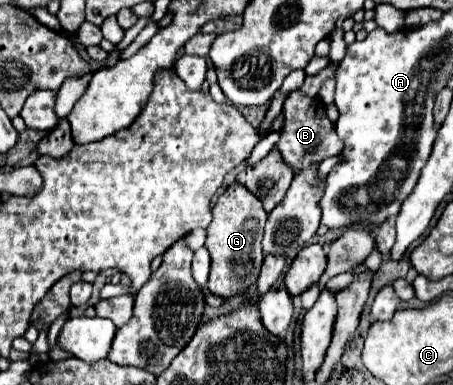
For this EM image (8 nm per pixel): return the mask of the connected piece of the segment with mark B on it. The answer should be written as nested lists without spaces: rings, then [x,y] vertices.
[[[300,90],[292,92],[288,96],[288,100],[284,102],[284,128],[282,128],[282,136],[276,144],[276,148],[280,150],[284,162],[294,170],[302,170],[308,168],[310,164],[318,164],[328,156],[336,156],[342,152],[344,142],[338,138],[334,124],[328,120],[328,116],[324,114],[324,106],[318,98],[310,98],[304,96]]]

